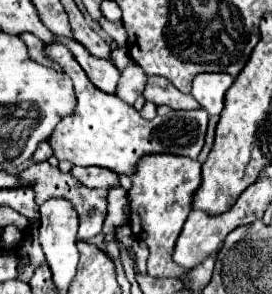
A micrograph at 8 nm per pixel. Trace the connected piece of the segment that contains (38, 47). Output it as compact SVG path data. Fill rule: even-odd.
M20 33L20 39L26 43L28 53L30 53L30 57L32 57L34 61L38 61L38 63L42 63L42 65L48 65L48 67L54 67L56 71L62 71L58 65L54 65L54 63L44 55L44 43L42 43L38 37L34 37L32 33Z

